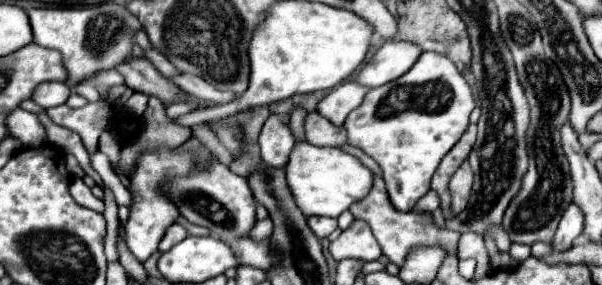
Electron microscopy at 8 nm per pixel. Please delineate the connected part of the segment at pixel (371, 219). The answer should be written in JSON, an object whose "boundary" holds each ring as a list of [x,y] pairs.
{"boundary":[[[375,174],[375,178],[373,178],[373,188],[371,188],[371,192],[369,192],[363,200],[355,202],[349,210],[351,210],[351,214],[353,214],[355,218],[365,220],[365,222],[371,226],[371,230],[373,230],[373,234],[375,234],[381,250],[383,250],[383,256],[387,256],[387,258],[389,258],[391,262],[395,262],[395,264],[403,264],[405,254],[407,254],[415,244],[451,244],[451,248],[457,248],[457,240],[459,240],[459,236],[461,236],[461,234],[455,232],[455,230],[439,228],[439,226],[435,224],[433,216],[427,214],[427,212],[397,212],[397,210],[393,210],[391,202],[387,200],[387,192],[385,192],[383,178],[377,176],[377,174]]]}

